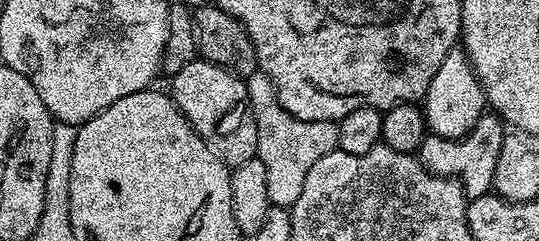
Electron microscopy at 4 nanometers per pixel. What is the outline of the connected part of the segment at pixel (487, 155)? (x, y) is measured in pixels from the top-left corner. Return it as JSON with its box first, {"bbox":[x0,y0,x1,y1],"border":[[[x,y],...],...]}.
{"bbox":[418,112,505,199],"border":[[[484,112],[474,129],[461,139],[445,139],[429,135],[421,143],[418,151],[419,162],[438,177],[454,177],[461,183],[463,196],[470,199],[492,192],[493,171],[497,168],[497,155],[501,155],[501,143],[505,132],[504,122],[494,112]]]}

